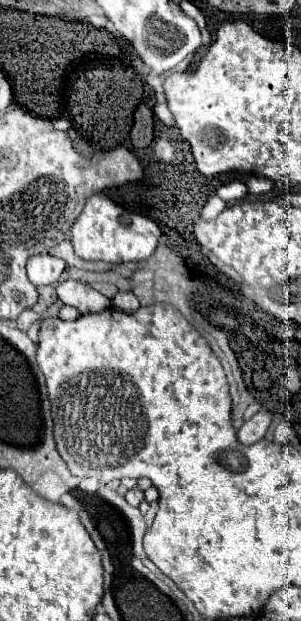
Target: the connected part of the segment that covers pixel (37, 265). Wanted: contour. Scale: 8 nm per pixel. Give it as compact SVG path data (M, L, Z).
M34 255L28 259L28 279L38 287L38 285L54 285L60 281L66 263L58 257L52 255Z

